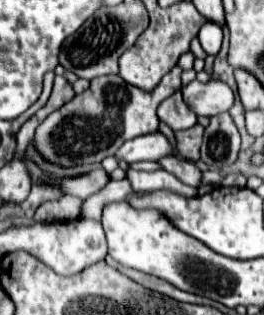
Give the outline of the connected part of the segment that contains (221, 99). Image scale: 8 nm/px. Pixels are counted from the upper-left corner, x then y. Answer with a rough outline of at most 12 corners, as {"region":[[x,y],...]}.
{"region":[[193,80],[183,100],[197,116],[233,106],[231,88],[219,80]]}

